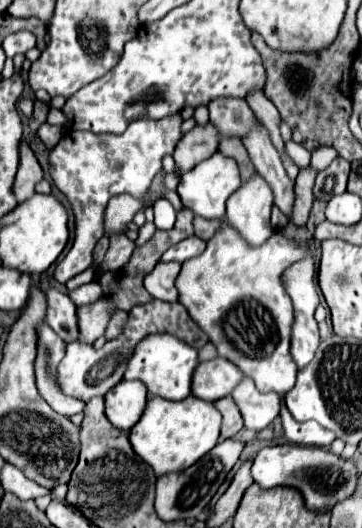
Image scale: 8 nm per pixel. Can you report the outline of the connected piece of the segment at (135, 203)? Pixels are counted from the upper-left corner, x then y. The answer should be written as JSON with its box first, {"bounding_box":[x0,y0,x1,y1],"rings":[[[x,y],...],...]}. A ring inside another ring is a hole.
{"bounding_box":[105,192,159,236],"rings":[[[147,192],[141,198],[135,198],[131,194],[119,194],[115,198],[109,200],[109,206],[105,210],[105,230],[107,236],[113,232],[125,232],[127,230],[127,222],[133,220],[133,216],[139,210],[145,210],[149,206],[153,206],[159,198],[153,196],[151,192]]]}

